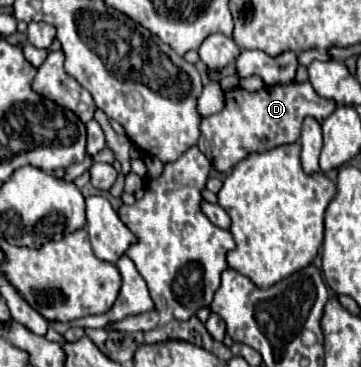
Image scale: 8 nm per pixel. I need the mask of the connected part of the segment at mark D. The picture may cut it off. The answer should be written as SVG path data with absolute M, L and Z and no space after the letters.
M310 82L264 86L258 92L248 92L236 86L226 92L224 108L202 120L198 148L212 162L214 170L230 174L248 154L260 154L284 144L294 144L300 138L304 118L316 118L322 122L334 108L336 102L318 96Z

